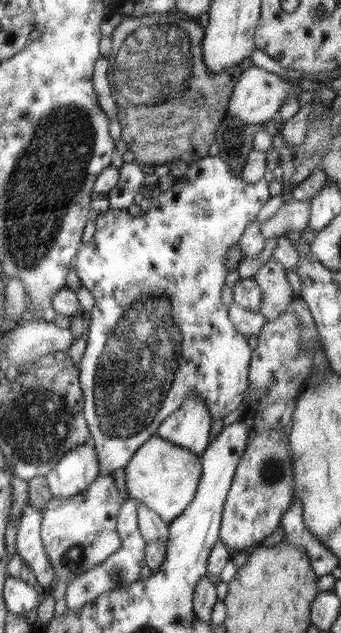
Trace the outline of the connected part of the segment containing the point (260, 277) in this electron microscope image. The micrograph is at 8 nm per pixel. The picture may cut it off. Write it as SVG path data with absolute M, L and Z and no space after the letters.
M270 259L259 268L253 278L262 289L260 315L263 315L267 322L279 320L281 315L285 314L289 301L293 299L291 285L287 281L287 269L283 269L277 261Z

